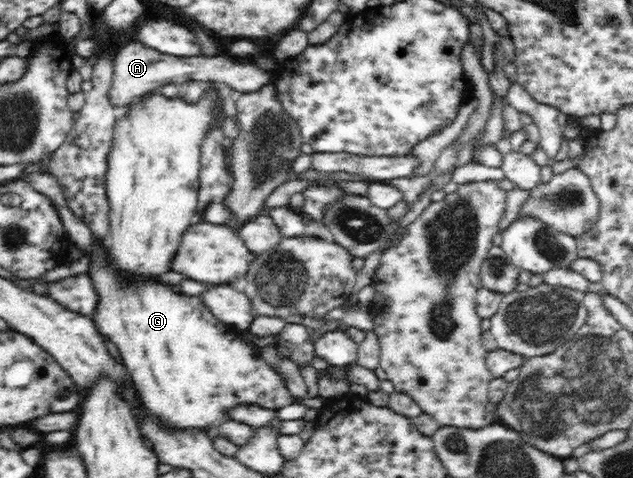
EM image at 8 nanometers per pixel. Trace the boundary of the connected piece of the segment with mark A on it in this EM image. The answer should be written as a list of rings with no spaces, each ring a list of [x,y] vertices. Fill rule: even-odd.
[[[129,42],[114,58],[114,73],[111,90],[108,93],[109,103],[113,107],[123,107],[132,103],[133,97],[142,97],[146,93],[158,91],[160,86],[167,84],[181,85],[187,81],[203,84],[223,83],[239,93],[253,93],[270,83],[270,72],[259,65],[259,61],[241,63],[229,57],[182,57],[168,55],[145,46],[141,42]]]

